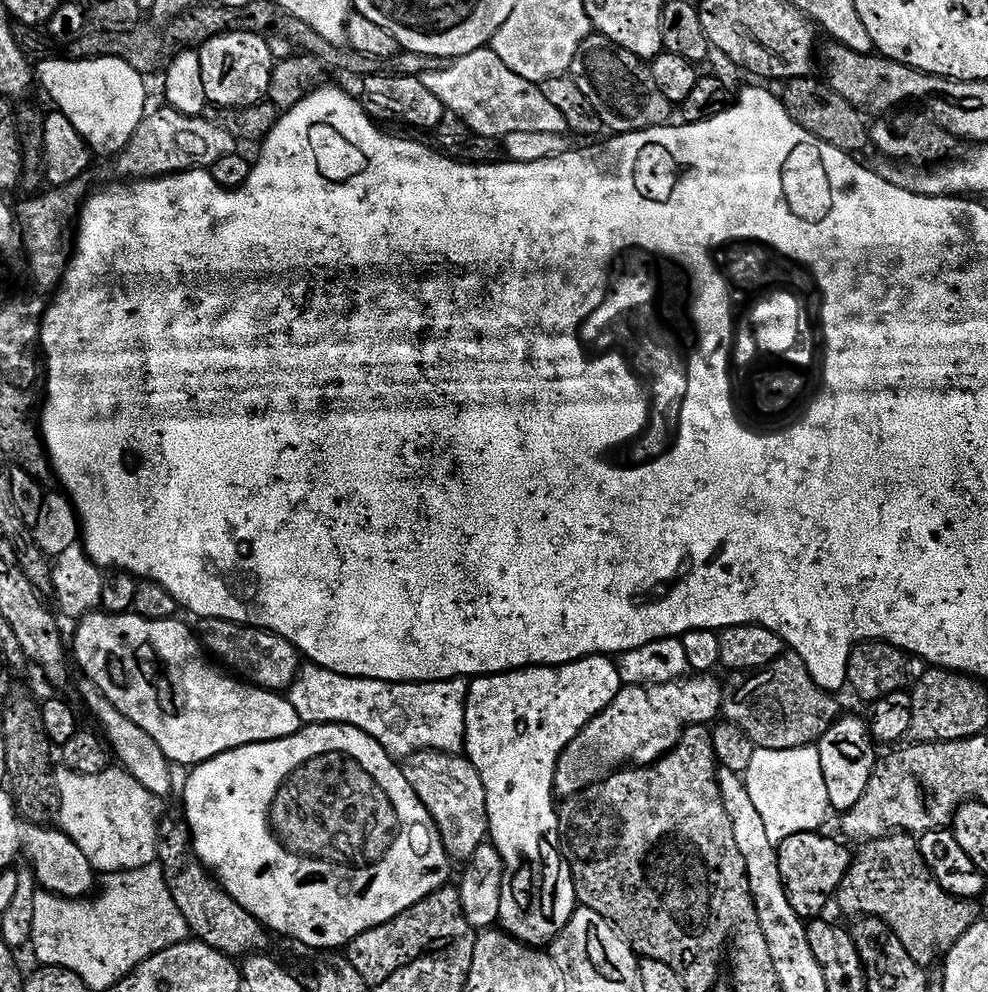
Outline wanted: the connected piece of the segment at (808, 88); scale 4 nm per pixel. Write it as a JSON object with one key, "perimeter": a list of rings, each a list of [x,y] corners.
{"perimeter":[[[805,78],[802,80],[790,80],[783,85],[782,99],[784,109],[810,134],[814,134],[822,142],[834,146],[838,150],[849,154],[860,154],[860,151],[870,144],[870,124],[865,113],[854,107],[846,98],[842,98],[832,88],[820,84],[816,78]]]}

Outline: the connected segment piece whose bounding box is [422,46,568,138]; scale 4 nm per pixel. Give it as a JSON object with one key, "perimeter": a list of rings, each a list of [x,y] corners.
{"perimeter":[[[485,46],[465,56],[455,57],[446,70],[428,72],[422,79],[426,90],[430,90],[430,94],[434,94],[434,98],[438,98],[438,102],[442,102],[447,111],[466,122],[469,133],[476,135],[477,132],[480,136],[503,138],[510,134],[563,136],[568,132],[566,118],[562,118],[562,114],[548,101],[546,94],[542,94],[540,85],[532,84],[526,78],[518,78],[518,74],[514,74],[514,70],[510,70],[510,66],[506,66],[506,62],[502,62],[502,58],[498,58],[498,54],[494,54],[491,47]]]}

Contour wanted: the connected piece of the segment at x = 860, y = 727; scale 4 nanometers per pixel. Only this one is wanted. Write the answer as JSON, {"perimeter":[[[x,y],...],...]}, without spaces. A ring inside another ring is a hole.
{"perimeter":[[[841,715],[826,730],[826,734],[818,741],[822,758],[822,778],[826,778],[826,794],[833,813],[843,814],[854,806],[862,794],[866,794],[866,786],[870,786],[870,778],[878,767],[877,745],[874,743],[868,725],[856,716]]]}

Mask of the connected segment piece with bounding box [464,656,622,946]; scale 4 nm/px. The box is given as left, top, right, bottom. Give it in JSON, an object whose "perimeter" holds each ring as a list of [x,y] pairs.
{"perimeter":[[[587,656],[573,664],[561,664],[559,666],[545,666],[542,668],[521,668],[519,672],[501,672],[498,676],[477,676],[468,685],[468,705],[466,706],[466,734],[464,735],[464,752],[469,762],[478,770],[478,778],[482,778],[482,786],[486,790],[486,810],[488,811],[488,835],[490,843],[498,850],[498,854],[504,863],[504,881],[500,891],[500,918],[499,927],[519,940],[521,944],[529,946],[548,946],[555,940],[558,933],[568,925],[570,918],[576,912],[578,901],[576,891],[572,885],[571,872],[562,871],[562,856],[560,847],[560,817],[558,804],[554,799],[554,770],[558,766],[558,758],[566,746],[589,724],[592,719],[620,692],[620,670],[615,659],[607,656]]]}

